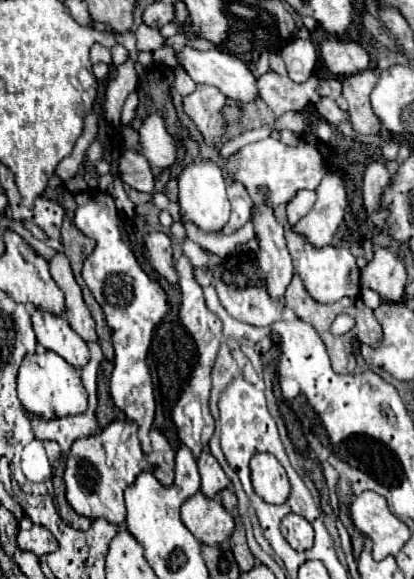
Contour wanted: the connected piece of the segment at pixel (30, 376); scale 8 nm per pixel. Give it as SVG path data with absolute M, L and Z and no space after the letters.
M52 350L26 354L18 370L18 398L32 416L42 416L42 418L82 414L88 406L88 394L82 386L78 370Z

